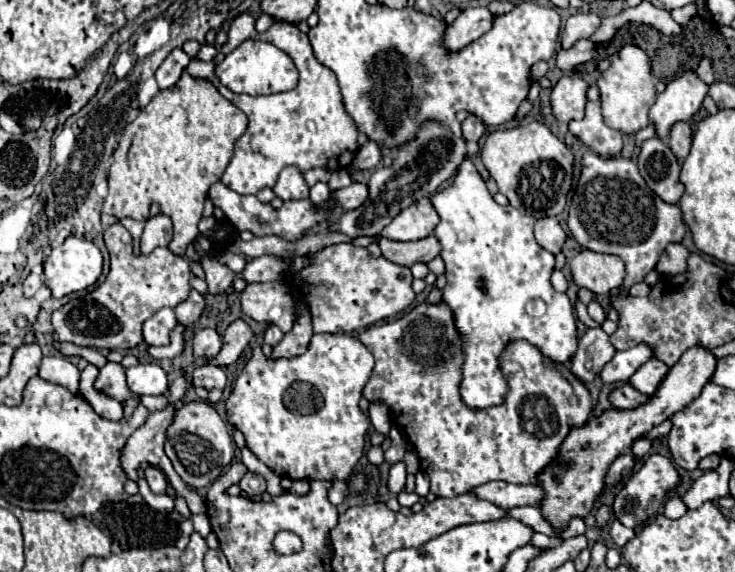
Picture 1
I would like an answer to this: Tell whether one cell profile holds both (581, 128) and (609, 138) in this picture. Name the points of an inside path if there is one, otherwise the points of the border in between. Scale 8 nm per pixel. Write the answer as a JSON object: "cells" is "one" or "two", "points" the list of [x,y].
{"cells":"one","points":[[595,130]]}

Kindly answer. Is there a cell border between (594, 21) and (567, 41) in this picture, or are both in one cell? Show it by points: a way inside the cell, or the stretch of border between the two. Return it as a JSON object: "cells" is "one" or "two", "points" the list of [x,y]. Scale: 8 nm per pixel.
{"cells":"one","points":[[580,27]]}

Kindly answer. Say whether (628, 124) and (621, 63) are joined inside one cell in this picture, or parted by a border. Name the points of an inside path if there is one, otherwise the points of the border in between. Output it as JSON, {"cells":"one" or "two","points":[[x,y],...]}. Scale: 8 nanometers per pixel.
{"cells":"one","points":[[628,114]]}

